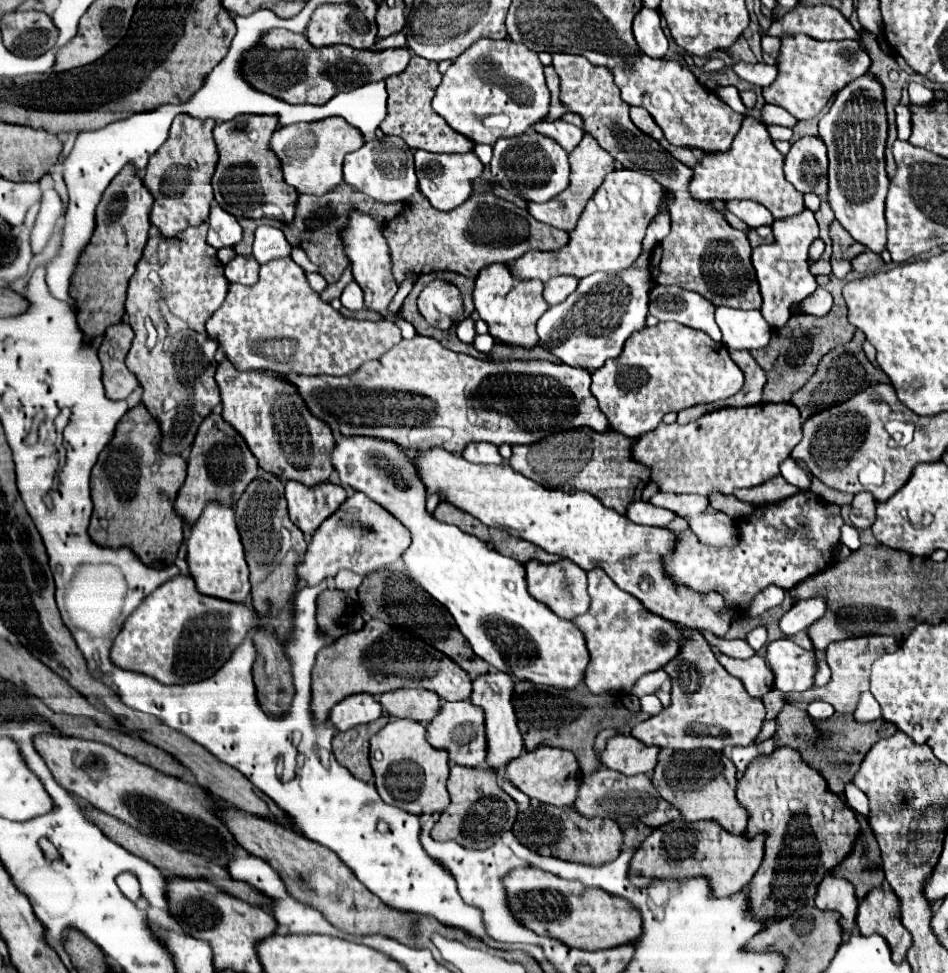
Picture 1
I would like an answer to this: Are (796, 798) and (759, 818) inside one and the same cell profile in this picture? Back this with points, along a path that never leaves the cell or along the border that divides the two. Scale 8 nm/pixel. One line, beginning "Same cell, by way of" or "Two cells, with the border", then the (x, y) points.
Same cell, by way of (782, 803), (771, 826), (759, 822)

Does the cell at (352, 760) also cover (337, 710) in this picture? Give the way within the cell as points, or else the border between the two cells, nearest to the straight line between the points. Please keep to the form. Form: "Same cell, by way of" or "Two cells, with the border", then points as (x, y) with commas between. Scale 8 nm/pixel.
Two cells, with the border (337, 732), (348, 731), (348, 729), (353, 729), (357, 726), (372, 723), (372, 721), (376, 721), (376, 719), (379, 719), (381, 716), (383, 716)

